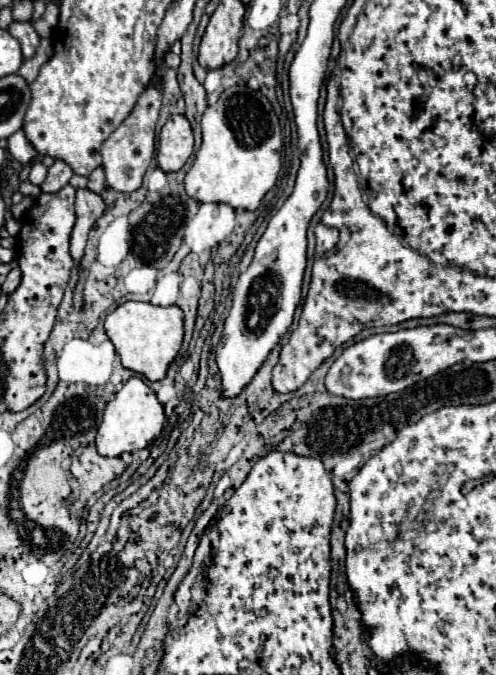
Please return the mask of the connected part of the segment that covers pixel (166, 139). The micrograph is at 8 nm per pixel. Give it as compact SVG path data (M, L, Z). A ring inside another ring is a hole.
M172 114L160 130L156 160L164 172L178 172L194 150L190 122L182 114Z

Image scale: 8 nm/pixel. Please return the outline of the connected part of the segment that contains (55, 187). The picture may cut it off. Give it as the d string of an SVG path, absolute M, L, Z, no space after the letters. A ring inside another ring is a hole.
M56 160L54 166L48 168L48 176L42 182L42 192L58 192L60 188L64 188L68 184L68 180L72 178L72 170L68 164L64 164L62 160Z

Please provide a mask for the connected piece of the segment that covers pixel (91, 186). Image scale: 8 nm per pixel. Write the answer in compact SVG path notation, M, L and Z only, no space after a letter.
M96 168L96 170L88 176L88 190L94 192L94 194L102 194L104 188L106 188L104 172L102 172L102 168Z

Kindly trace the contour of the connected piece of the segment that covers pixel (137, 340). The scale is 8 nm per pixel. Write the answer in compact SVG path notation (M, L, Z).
M124 302L112 314L108 314L104 326L124 368L138 372L148 380L162 380L182 346L182 318L184 314L178 306L162 308L148 302Z

